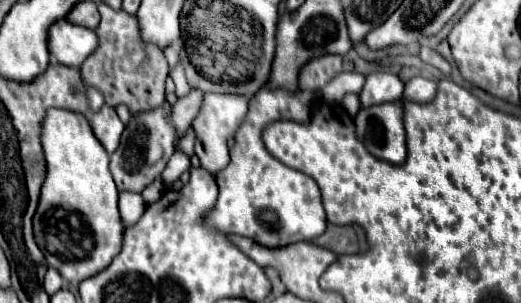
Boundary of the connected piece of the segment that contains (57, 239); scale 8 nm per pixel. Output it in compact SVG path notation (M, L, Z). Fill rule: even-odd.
M50 107L42 121L46 179L32 219L34 239L46 261L66 279L80 283L110 265L122 245L118 189L110 175L110 155L94 137L90 121L70 109Z

